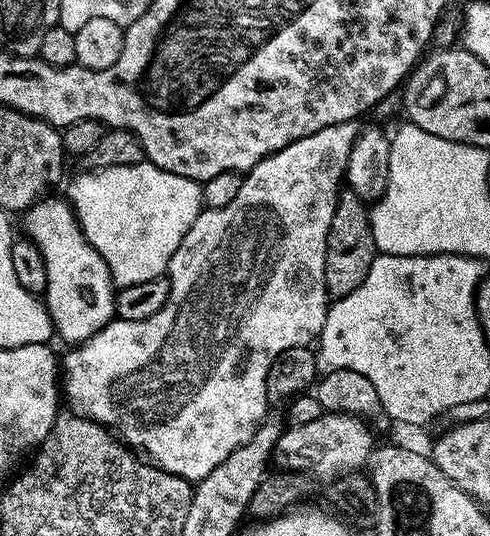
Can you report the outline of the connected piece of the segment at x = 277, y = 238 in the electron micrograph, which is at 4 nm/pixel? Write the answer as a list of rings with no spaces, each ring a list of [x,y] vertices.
[[[356,122],[334,124],[330,128],[322,128],[322,132],[314,132],[310,136],[302,136],[302,140],[294,140],[294,144],[286,144],[278,152],[264,158],[254,169],[243,175],[244,183],[238,188],[238,196],[226,204],[226,208],[203,209],[194,220],[190,232],[182,240],[182,244],[174,252],[166,271],[170,284],[170,294],[166,304],[154,316],[137,322],[122,322],[113,320],[108,322],[96,335],[87,338],[85,342],[73,345],[68,355],[62,358],[62,390],[68,393],[68,402],[75,413],[99,422],[115,432],[129,447],[135,448],[147,461],[158,469],[184,478],[187,482],[197,483],[226,456],[233,454],[242,444],[246,444],[254,436],[256,427],[265,421],[264,414],[270,409],[266,396],[266,376],[270,372],[270,364],[286,348],[299,346],[311,347],[326,323],[326,316],[330,305],[330,295],[324,279],[324,265],[326,264],[326,248],[328,247],[328,233],[330,224],[334,220],[336,197],[342,189],[348,172],[348,161],[352,151],[352,141],[356,138],[358,126]]]

